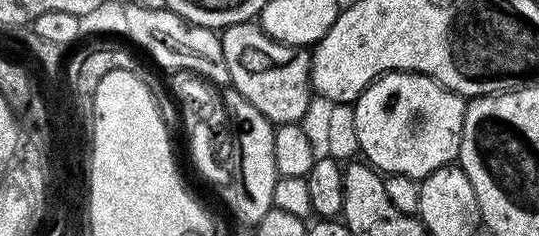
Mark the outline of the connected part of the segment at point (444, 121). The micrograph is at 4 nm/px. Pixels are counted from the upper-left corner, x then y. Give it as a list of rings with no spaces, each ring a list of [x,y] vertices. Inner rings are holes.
[[[397,71],[377,77],[365,87],[354,102],[354,129],[357,131],[359,152],[363,160],[384,175],[406,175],[423,179],[438,167],[451,165],[460,156],[464,130],[465,98],[449,93],[443,85],[422,73]]]

